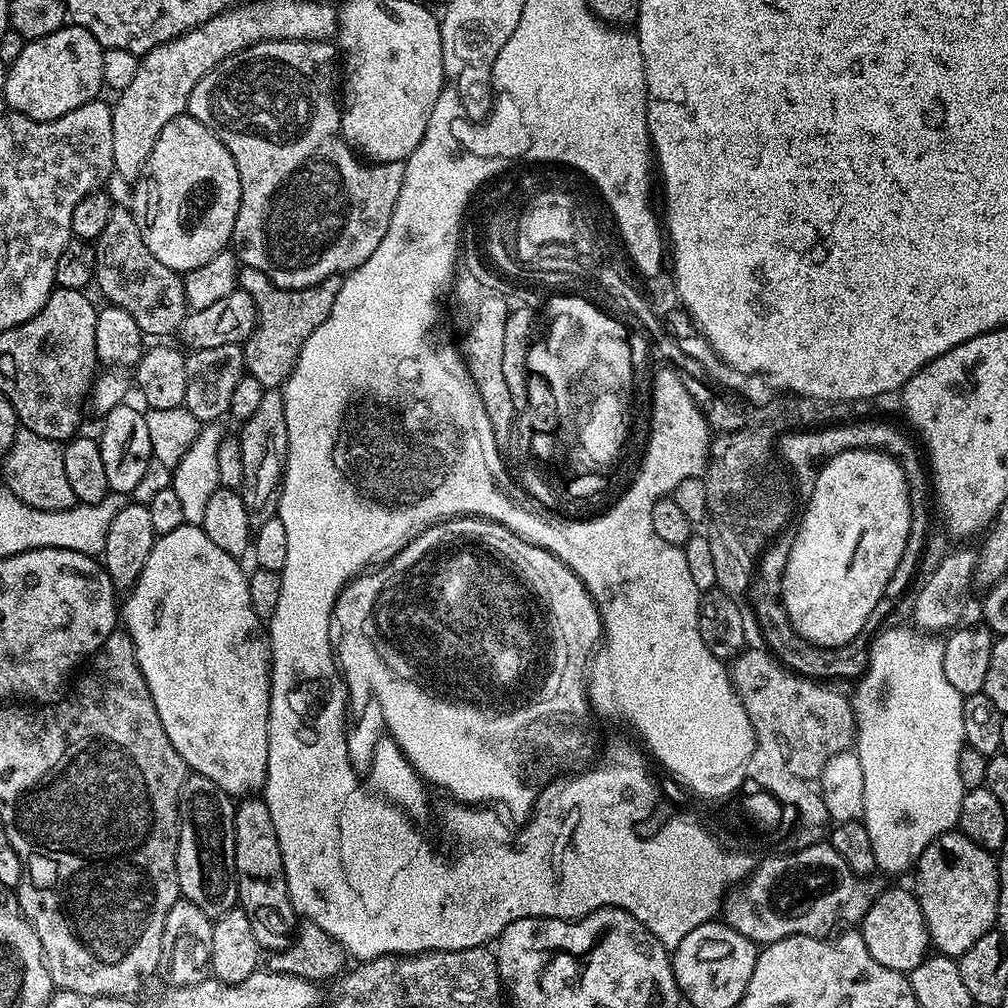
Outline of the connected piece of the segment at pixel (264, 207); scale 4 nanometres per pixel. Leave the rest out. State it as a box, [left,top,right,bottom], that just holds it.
[187,40,404,288]

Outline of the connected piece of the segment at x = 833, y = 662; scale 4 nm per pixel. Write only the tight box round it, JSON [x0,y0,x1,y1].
[746,420,930,682]

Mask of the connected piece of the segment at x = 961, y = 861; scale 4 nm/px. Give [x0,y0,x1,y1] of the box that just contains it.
[915,830,1000,958]

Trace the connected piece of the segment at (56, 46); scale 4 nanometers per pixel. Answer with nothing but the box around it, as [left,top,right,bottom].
[8,26,104,120]

